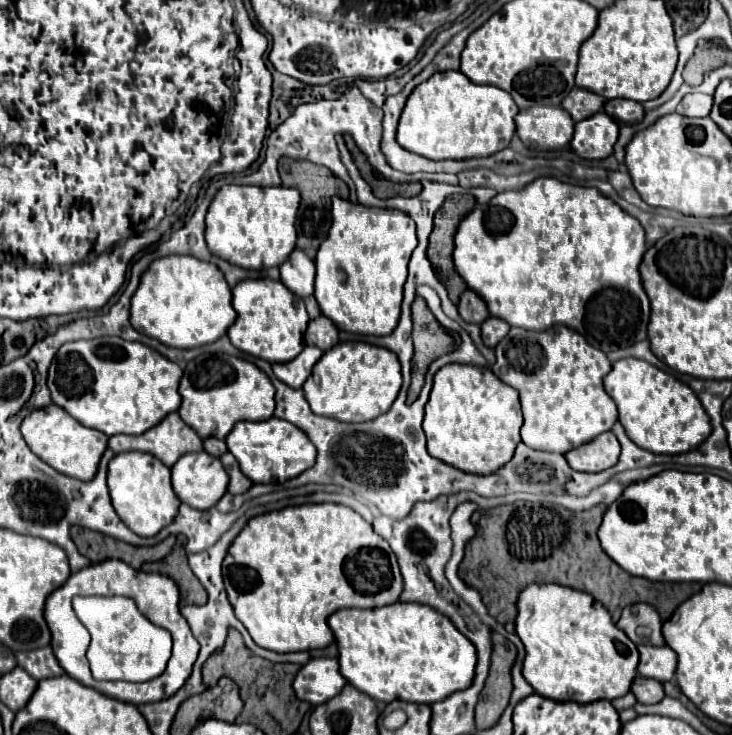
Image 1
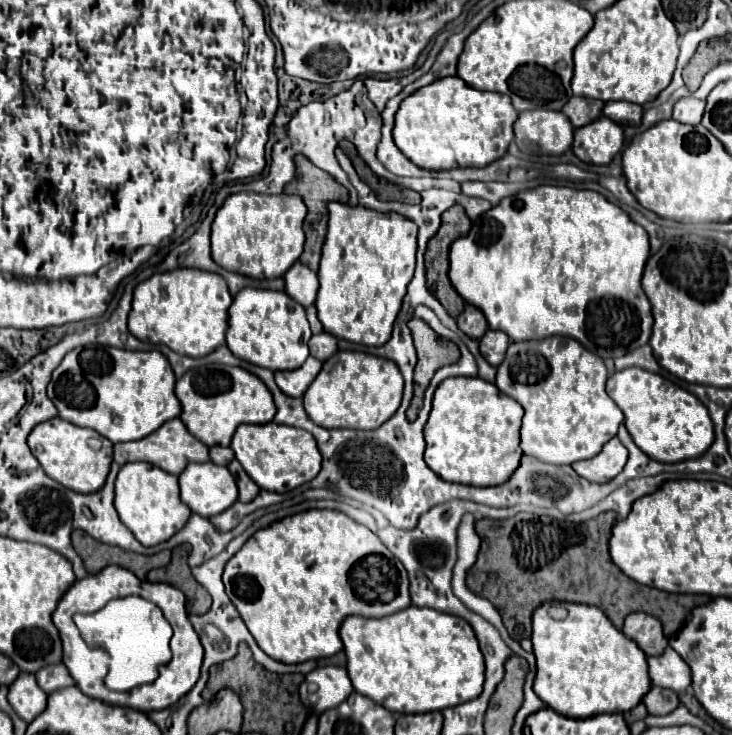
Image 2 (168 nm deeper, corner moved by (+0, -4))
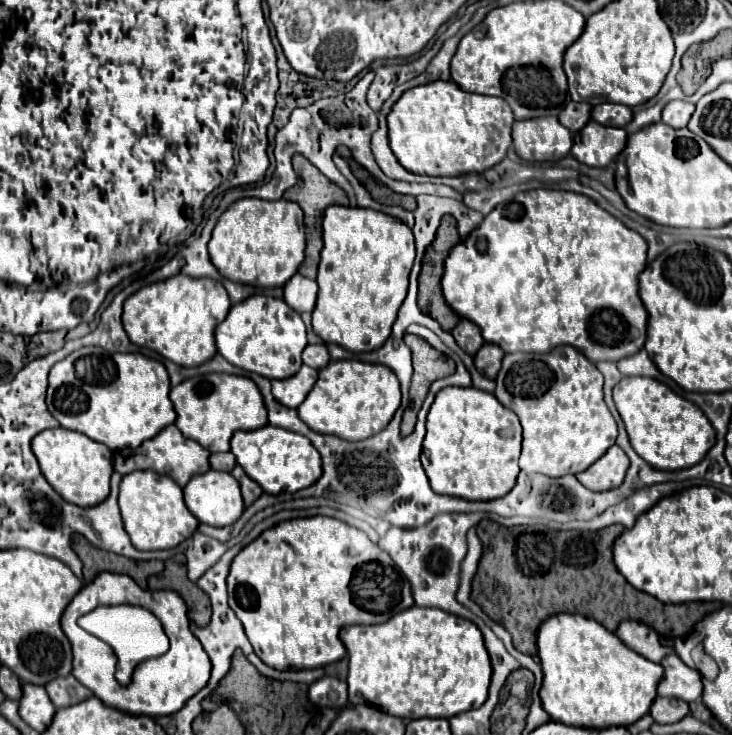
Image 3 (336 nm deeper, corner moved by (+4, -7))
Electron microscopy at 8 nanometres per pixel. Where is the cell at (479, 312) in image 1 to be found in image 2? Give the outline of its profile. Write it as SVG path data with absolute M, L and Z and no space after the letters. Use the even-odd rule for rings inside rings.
M466 304L464 312L456 320L458 320L458 328L476 340L480 340L484 336L484 332L488 330L488 322L486 322L484 314L472 304Z

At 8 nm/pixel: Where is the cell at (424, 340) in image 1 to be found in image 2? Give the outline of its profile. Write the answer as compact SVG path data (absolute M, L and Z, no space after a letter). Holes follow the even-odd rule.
M410 318L408 326L412 330L418 352L418 364L414 368L414 398L408 408L408 416L414 418L422 406L422 396L428 388L428 382L432 380L432 374L440 366L456 362L460 358L460 350L454 342L442 342L440 336L422 318Z

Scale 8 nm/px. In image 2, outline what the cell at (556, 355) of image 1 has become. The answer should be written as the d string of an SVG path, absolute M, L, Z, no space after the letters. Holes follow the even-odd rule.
M568 336L512 342L498 366L496 386L522 408L522 450L548 464L572 464L596 456L616 436L624 420L622 410L606 394L606 364ZM572 458L572 460L558 460Z

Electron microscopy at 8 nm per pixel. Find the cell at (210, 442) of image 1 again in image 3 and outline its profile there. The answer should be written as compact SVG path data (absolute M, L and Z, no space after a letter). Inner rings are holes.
M214 453L214 455L210 455L210 465L216 471L228 471L230 473L236 465L236 459L232 453Z

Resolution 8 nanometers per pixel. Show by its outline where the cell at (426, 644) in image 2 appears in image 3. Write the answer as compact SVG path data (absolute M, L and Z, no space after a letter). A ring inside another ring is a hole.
M410 607L380 625L350 625L340 631L348 649L350 705L368 703L402 719L450 719L478 709L488 699L490 655L480 629L458 615L430 607Z

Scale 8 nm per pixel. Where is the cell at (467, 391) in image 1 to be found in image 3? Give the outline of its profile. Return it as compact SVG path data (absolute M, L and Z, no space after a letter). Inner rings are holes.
M476 387L442 389L428 411L426 431L428 433L422 443L422 467L430 479L430 487L436 493L462 497L466 501L492 501L504 497L516 485L516 477L520 473L518 457L522 447L522 427L516 413L504 409L492 393Z

